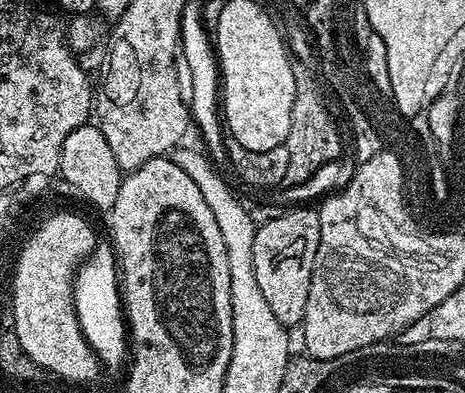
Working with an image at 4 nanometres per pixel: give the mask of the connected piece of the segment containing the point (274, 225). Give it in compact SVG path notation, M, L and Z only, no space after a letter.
M293 206L282 217L274 218L266 225L258 227L255 234L255 278L259 281L259 290L267 301L275 318L286 326L300 325L307 310L307 293L311 290L311 274L315 266L315 254L319 250L320 215L309 206Z

